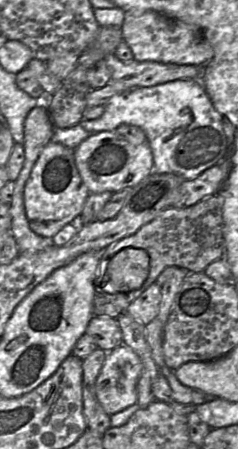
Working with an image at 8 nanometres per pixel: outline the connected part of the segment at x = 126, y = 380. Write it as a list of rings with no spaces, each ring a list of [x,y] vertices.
[[[121,344],[107,353],[95,385],[96,397],[110,416],[138,403],[140,357]]]

